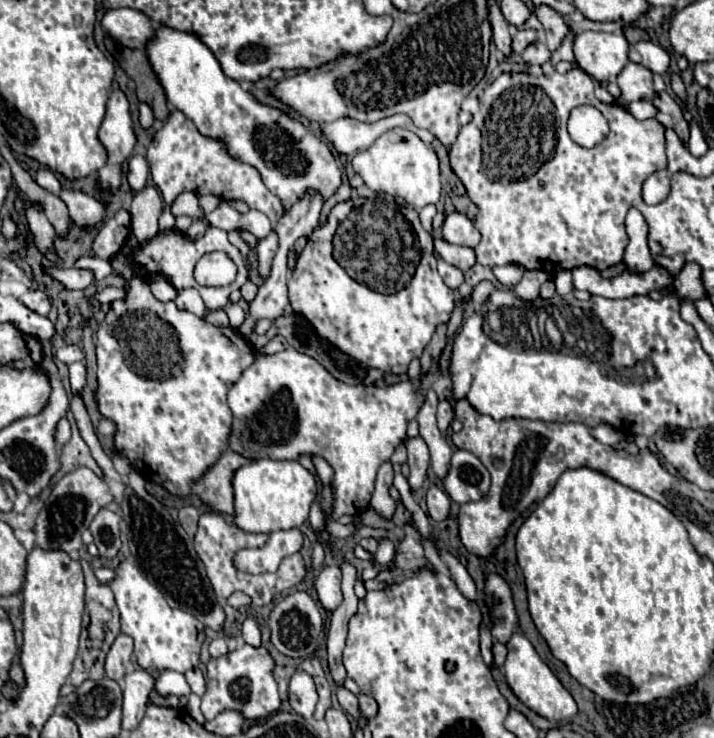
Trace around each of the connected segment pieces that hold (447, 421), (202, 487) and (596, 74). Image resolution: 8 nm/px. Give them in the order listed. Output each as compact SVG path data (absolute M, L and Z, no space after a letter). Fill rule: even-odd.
M441 399L441 401L439 401L439 411L437 411L439 429L445 433L447 427L451 425L451 421L453 421L453 405L449 403L449 399Z
M225 449L221 459L195 483L193 491L201 497L205 505L219 513L233 515L233 491L231 491L231 475L251 459L243 459L243 455L235 455L235 451Z
M583 31L575 37L573 51L579 67L599 83L619 75L629 61L629 43L617 33Z

